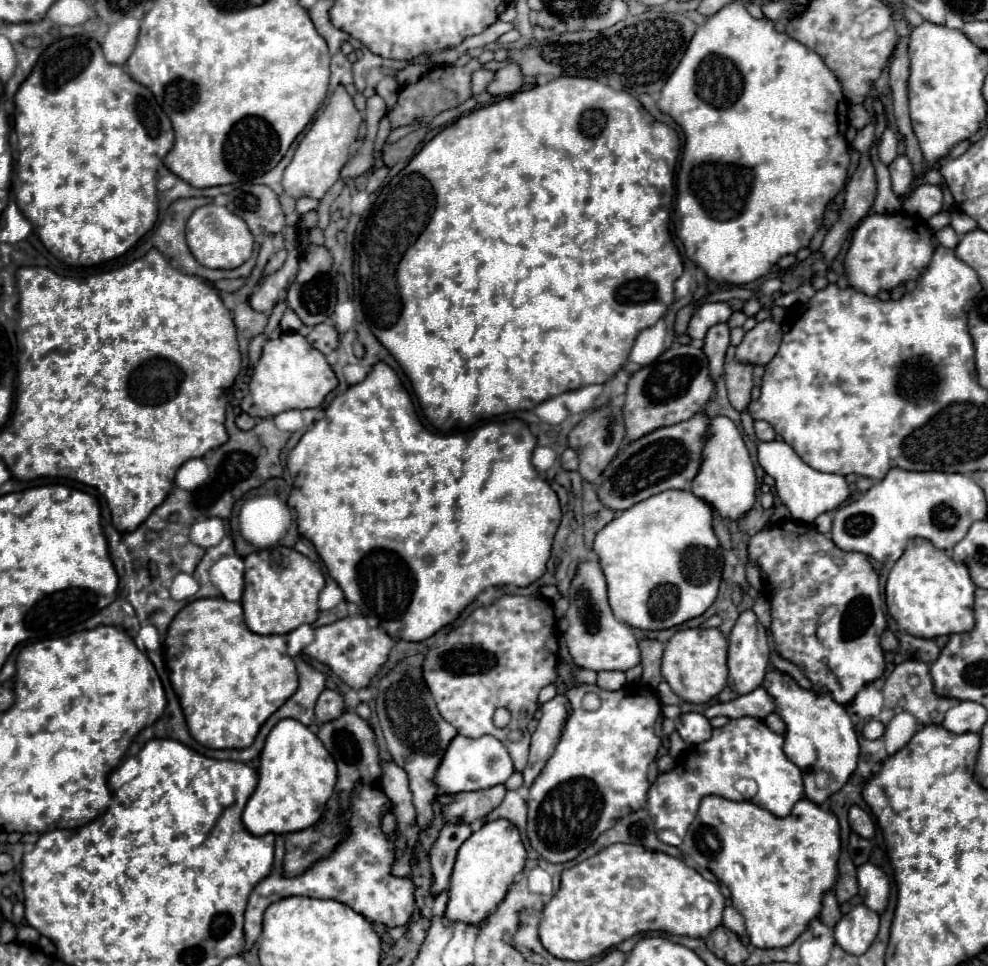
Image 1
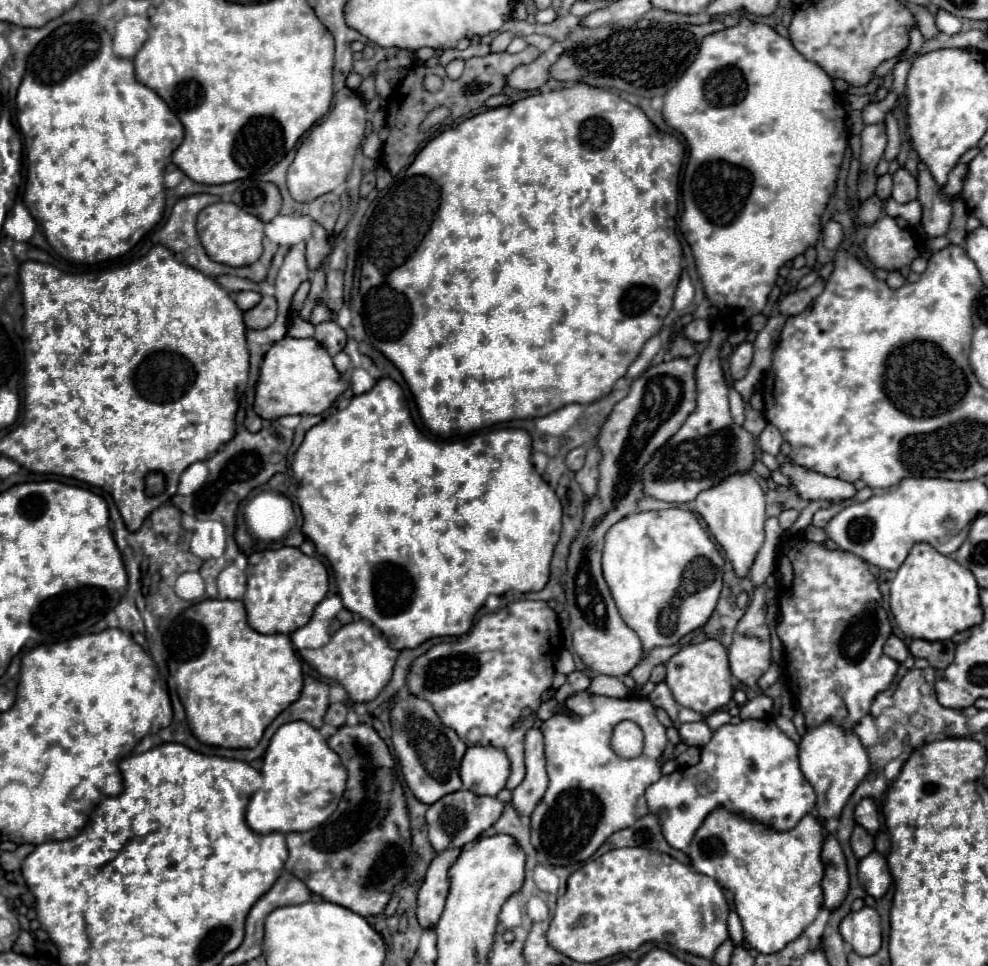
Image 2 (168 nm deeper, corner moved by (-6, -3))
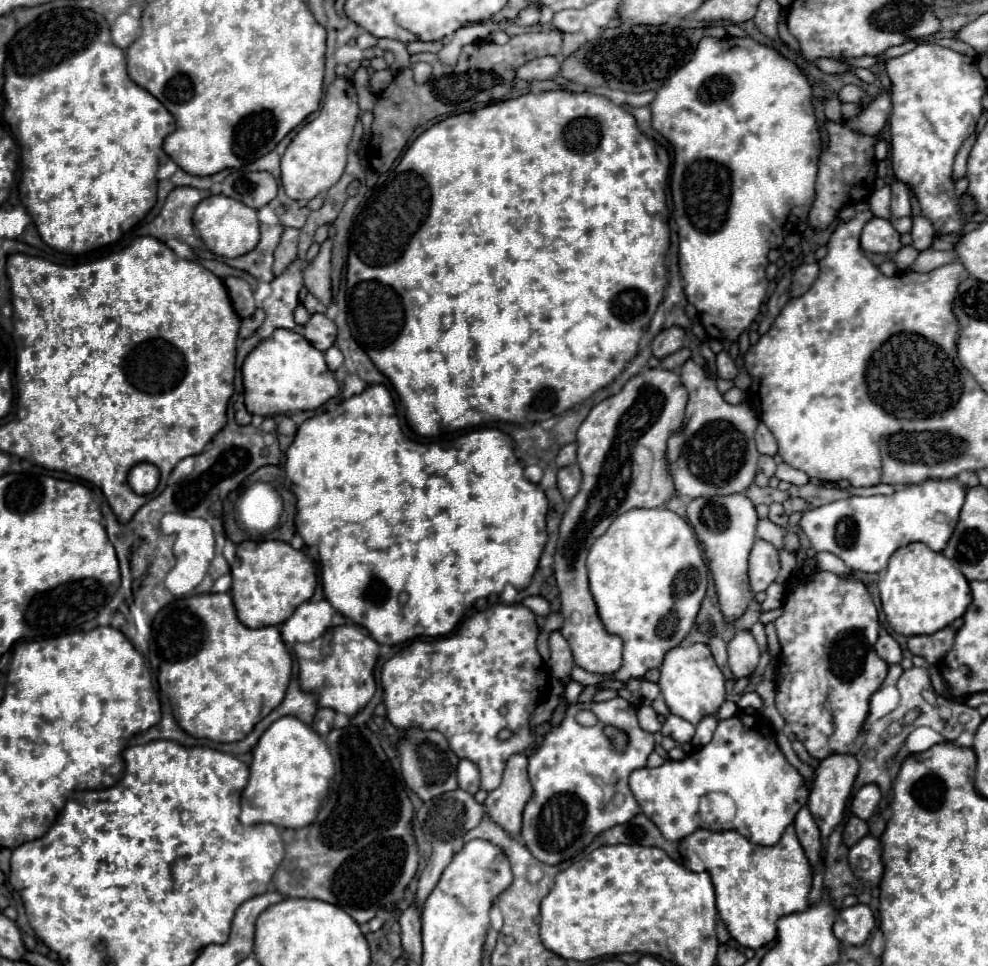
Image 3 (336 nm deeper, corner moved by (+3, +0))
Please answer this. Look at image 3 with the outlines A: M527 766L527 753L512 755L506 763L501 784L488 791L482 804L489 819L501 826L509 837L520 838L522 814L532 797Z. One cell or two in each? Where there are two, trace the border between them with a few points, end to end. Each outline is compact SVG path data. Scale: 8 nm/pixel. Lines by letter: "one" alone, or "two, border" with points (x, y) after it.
A: one

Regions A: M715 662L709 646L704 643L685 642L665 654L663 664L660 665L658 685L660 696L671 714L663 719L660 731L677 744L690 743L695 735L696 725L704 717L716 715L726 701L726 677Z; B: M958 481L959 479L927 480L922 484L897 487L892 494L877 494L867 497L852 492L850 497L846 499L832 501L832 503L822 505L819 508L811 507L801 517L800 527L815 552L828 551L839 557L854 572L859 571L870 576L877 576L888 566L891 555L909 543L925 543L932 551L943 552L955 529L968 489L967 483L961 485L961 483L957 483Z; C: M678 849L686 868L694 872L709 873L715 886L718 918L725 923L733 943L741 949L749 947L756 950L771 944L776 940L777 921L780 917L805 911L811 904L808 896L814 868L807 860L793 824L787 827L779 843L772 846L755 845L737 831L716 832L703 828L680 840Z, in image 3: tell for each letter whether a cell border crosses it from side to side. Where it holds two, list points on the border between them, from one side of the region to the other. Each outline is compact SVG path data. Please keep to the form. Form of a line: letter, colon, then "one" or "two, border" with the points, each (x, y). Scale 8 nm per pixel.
A: two, border (671, 714), (683, 717), (695, 726)
B: one
C: one

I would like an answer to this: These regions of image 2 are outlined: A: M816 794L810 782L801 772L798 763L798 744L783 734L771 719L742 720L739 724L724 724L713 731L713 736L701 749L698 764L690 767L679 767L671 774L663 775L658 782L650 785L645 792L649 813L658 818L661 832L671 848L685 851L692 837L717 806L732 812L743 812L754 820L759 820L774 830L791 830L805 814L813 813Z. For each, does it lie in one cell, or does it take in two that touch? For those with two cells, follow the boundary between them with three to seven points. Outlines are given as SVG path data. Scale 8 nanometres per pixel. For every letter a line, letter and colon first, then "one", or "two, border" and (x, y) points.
A: one

